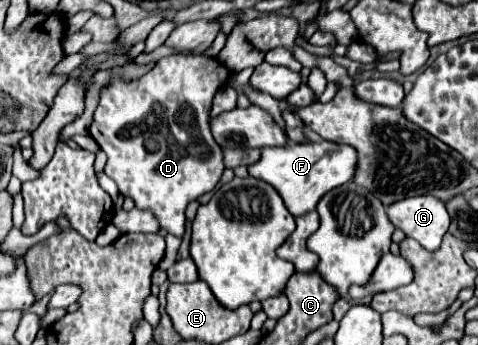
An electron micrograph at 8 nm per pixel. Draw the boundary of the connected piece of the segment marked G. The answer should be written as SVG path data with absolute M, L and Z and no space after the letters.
M418 195L396 201L386 207L386 213L394 227L402 229L406 237L420 241L420 245L424 245L428 251L440 247L442 237L450 227L446 205L432 195Z

